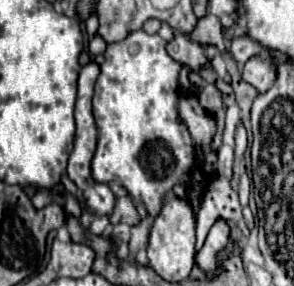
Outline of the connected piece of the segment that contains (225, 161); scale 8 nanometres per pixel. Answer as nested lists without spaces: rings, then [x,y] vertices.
[[[222,146],[218,150],[218,174],[226,176],[228,180],[232,178],[232,160],[234,160],[232,146]]]

